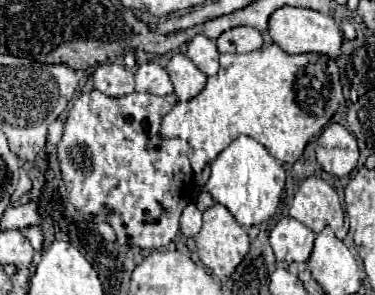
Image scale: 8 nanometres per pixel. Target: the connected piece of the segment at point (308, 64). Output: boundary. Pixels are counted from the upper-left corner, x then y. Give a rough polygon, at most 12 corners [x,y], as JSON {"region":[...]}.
{"region":[[276,44],[220,54],[164,116],[196,174],[240,134],[296,162],[342,102],[340,68]]}

